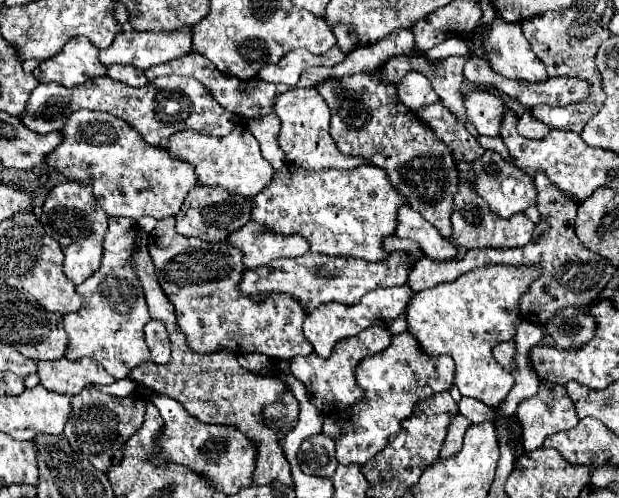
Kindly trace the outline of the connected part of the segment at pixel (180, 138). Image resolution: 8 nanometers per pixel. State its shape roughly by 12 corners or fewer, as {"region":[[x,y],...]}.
{"region":[[237,126],[215,138],[169,138],[199,186],[251,198],[275,176],[259,142]]}

